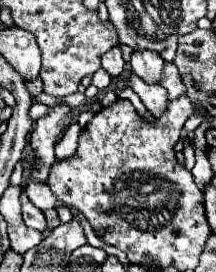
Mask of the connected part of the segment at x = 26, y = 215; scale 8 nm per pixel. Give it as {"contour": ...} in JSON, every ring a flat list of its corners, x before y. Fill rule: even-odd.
{"contour":[[23,190,23,194,21,194,21,208,23,208,23,222,25,222,29,228,39,228,41,232,47,230,47,222,45,222,43,212,39,212,39,208,35,208,35,206,29,202,25,190]]}

